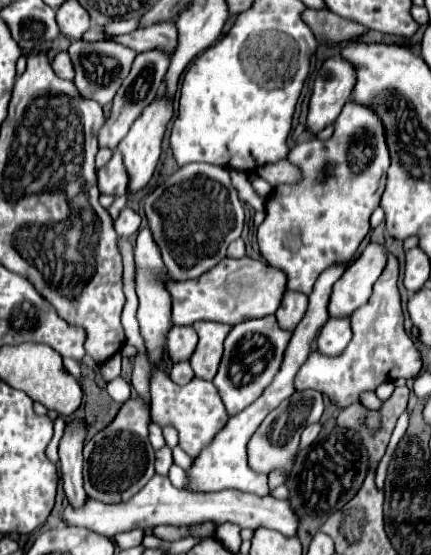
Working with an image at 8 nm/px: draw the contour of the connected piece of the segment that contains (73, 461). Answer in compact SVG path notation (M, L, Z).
M73 419L65 427L65 435L59 443L59 471L65 497L71 507L79 509L87 501L87 493L83 489L83 419Z

